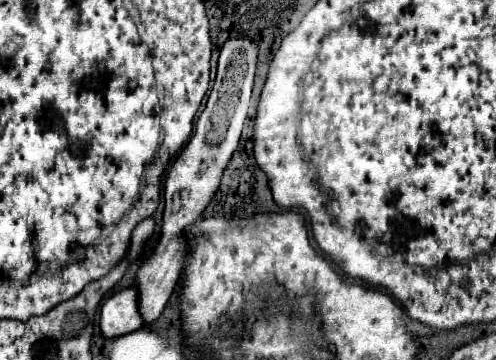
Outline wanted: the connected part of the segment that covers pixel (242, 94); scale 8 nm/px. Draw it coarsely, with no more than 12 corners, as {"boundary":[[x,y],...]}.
{"boundary":[[238,36],[164,178],[162,234],[134,280],[144,326],[180,278],[196,222],[238,148],[258,46]]}

